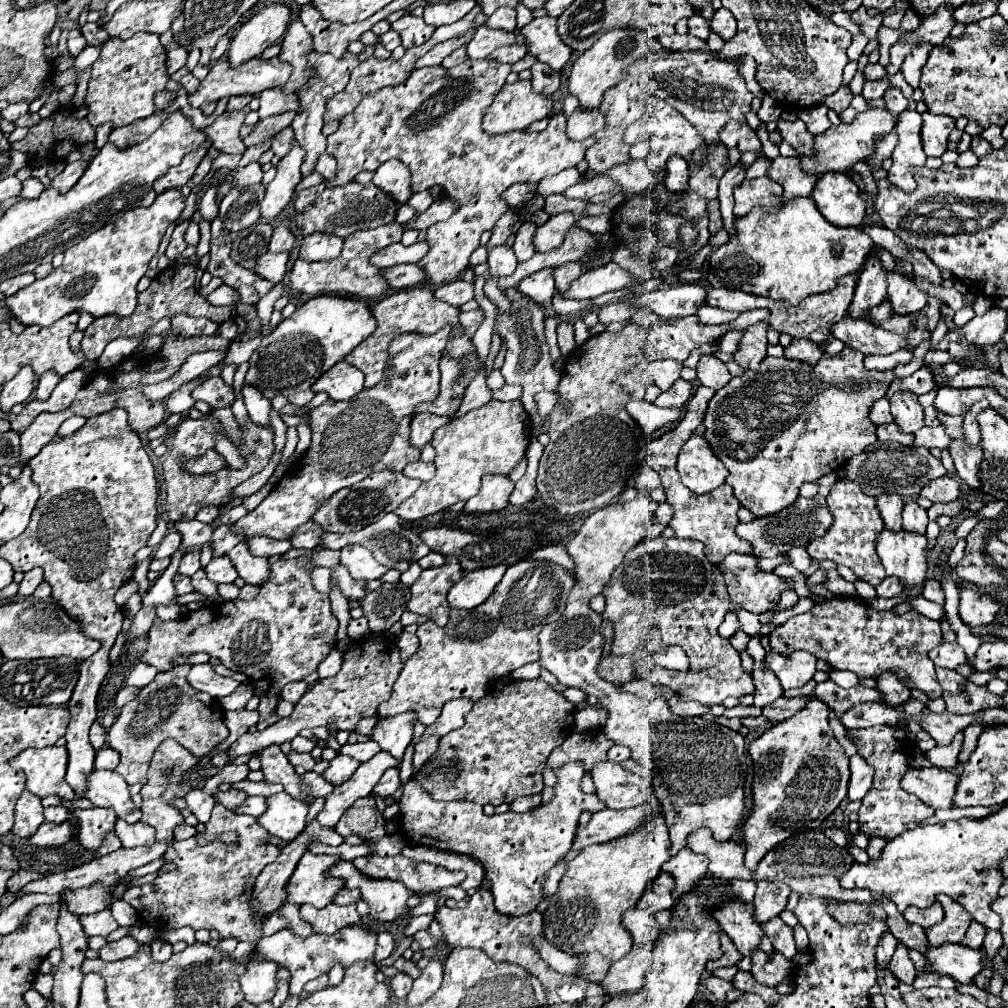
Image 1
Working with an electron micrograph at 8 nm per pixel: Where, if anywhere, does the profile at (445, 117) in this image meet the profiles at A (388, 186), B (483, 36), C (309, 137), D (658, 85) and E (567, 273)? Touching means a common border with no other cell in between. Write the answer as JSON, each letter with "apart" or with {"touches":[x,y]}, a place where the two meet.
{"A":{"touches":[405,167]},"B":{"touches":[478,58]},"C":{"touches":[326,143]},"D":{"touches":[588,147]},"E":"apart"}

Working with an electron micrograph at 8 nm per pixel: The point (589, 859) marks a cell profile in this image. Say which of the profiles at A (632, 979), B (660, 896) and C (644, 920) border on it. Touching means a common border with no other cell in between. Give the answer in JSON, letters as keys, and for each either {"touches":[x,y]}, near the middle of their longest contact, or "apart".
{"A":{"touches":[623,957]},"B":{"touches":[646,887]},"C":{"touches":[624,926]}}

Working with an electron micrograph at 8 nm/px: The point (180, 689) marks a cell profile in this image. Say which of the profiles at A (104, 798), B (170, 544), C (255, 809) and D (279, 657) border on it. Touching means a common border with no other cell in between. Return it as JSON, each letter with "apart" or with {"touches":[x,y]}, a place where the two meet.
{"A":{"touches":[122,777]},"B":"apart","C":"apart","D":{"touches":[167,670]}}

